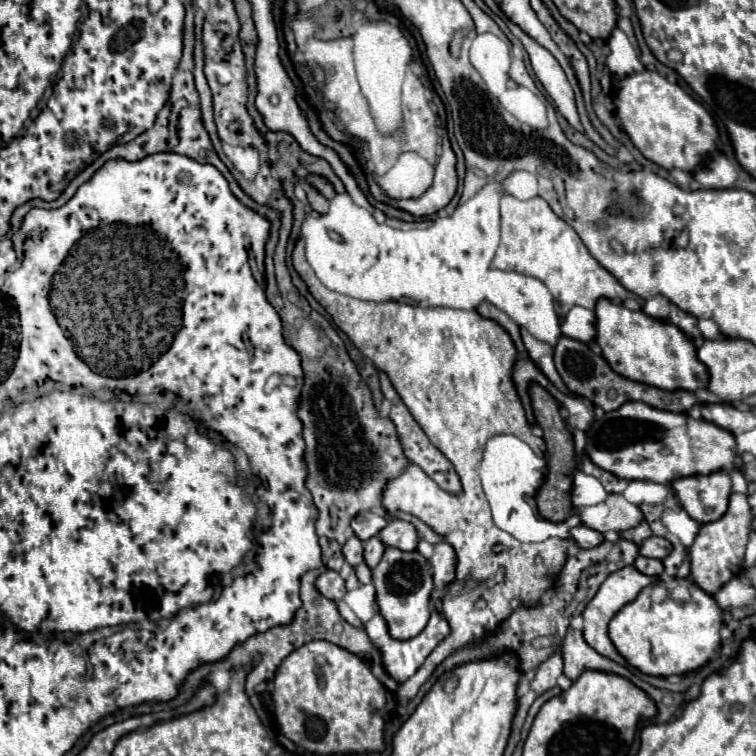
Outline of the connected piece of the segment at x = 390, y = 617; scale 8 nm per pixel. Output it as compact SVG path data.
M387 547L379 565L373 569L373 585L379 611L387 621L389 635L397 641L417 637L429 621L429 593L433 589L429 569L429 561L425 561L417 551L405 553L395 547Z

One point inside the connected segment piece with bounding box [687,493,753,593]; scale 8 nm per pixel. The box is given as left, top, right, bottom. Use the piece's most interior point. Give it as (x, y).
(716, 555)

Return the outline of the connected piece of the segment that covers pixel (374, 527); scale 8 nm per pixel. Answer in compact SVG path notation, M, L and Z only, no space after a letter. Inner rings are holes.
M361 511L353 517L351 521L351 529L353 533L361 539L361 541L367 541L369 537L377 535L383 527L387 525L387 519L381 517L381 515L375 515L375 513L367 513L367 511Z

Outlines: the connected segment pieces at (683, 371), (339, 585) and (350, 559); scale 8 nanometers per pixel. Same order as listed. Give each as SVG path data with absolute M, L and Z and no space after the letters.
M601 297L595 305L595 329L595 343L601 347L605 361L615 373L667 391L697 391L707 387L707 373L703 373L703 365L699 365L699 359L695 357L693 343L669 321L651 319L643 311L631 311Z
M325 571L325 573L321 573L319 577L317 577L317 581L315 581L315 587L317 587L317 591L323 595L323 597L327 597L327 599L331 599L331 601L339 601L339 599L343 599L345 597L345 581L339 577L339 573L335 573L335 571Z
M353 535L347 539L347 543L343 545L343 557L351 567L357 567L359 563L363 563L363 543Z

